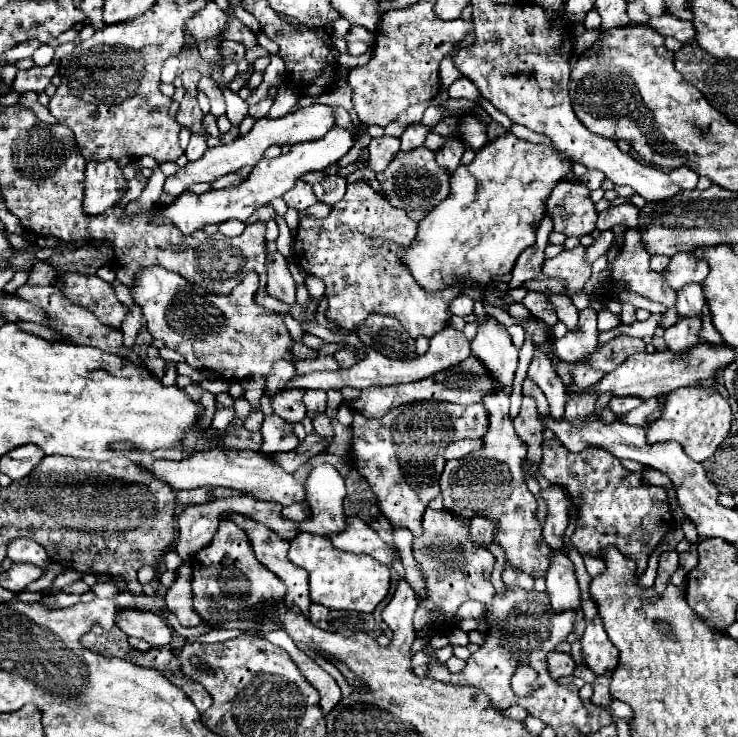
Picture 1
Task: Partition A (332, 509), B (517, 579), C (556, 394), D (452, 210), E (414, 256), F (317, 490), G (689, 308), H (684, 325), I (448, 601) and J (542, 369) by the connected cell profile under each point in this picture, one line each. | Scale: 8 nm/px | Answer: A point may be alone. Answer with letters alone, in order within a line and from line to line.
A F
B
C J
D E
G
H
I

